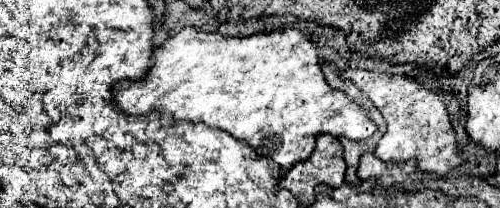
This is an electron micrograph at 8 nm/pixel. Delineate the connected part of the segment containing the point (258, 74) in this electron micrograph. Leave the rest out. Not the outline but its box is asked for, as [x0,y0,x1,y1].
[113,28,377,170]

